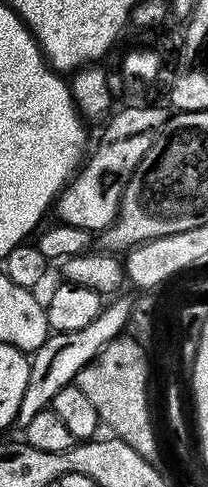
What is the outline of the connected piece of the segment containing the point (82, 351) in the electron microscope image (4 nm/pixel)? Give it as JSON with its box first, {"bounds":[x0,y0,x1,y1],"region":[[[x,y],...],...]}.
{"bounds":[16,295,133,428],"region":[[[123,295],[113,298],[109,306],[103,306],[101,311],[88,323],[86,327],[70,332],[53,332],[46,341],[31,356],[28,384],[25,387],[24,397],[20,403],[16,423],[19,428],[25,427],[32,421],[32,416],[47,408],[56,393],[71,384],[86,365],[104,346],[121,336],[130,320],[130,311],[133,300]]]}

